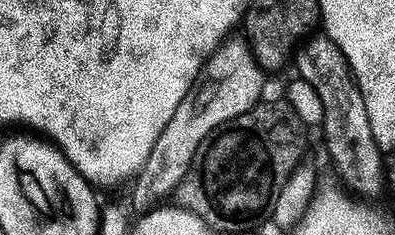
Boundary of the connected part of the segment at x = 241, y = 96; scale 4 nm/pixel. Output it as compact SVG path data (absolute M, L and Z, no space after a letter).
M226 37L210 56L203 69L204 79L176 107L175 113L171 116L171 122L167 122L160 138L152 147L147 162L134 177L131 204L135 213L149 212L158 207L165 196L170 197L193 164L194 155L202 141L219 125L249 112L262 99L264 78L266 79L263 70L253 59L248 43L242 37L235 37Z

